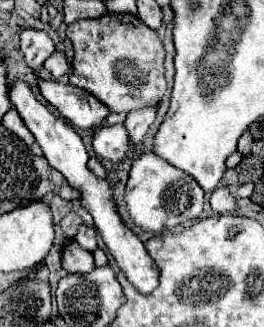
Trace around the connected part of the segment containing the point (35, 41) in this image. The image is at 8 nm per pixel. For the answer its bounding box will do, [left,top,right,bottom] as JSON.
[21,28,55,72]

